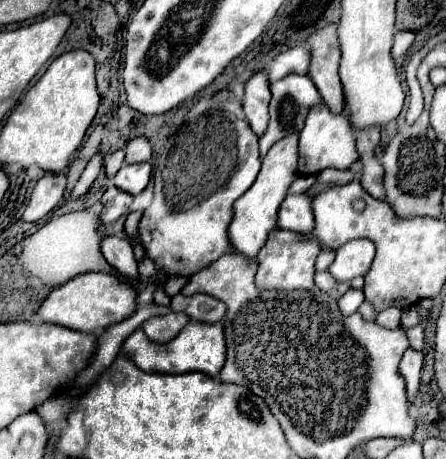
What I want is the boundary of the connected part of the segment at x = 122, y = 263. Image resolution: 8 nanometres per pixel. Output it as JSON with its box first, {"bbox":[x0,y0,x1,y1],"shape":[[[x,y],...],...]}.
{"bbox":[101,236,137,278],"shape":[[[105,236],[101,242],[101,252],[105,260],[119,270],[123,276],[137,278],[137,260],[133,254],[133,246],[127,238],[121,236]]]}

